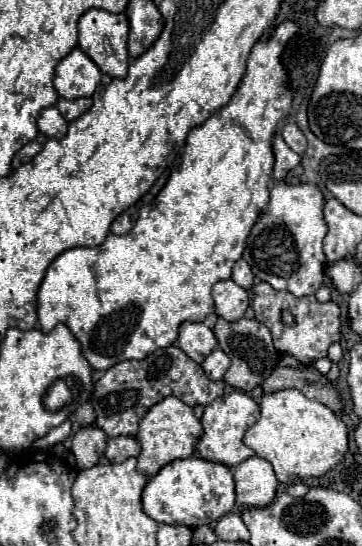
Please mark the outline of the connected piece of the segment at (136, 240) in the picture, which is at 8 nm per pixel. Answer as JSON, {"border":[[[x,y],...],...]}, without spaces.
{"border":[[[285,21],[269,39],[255,43],[247,73],[231,101],[203,125],[189,131],[179,167],[155,201],[141,209],[135,227],[127,235],[109,233],[105,243],[97,247],[67,249],[49,265],[39,287],[39,329],[49,333],[59,323],[67,325],[81,343],[81,353],[93,371],[105,371],[127,359],[145,359],[155,349],[169,347],[177,339],[179,323],[203,321],[215,311],[211,287],[231,277],[231,267],[241,259],[253,223],[269,203],[269,179],[275,161],[271,139],[275,125],[291,109],[291,91],[285,87],[287,73],[279,63],[279,55],[295,33],[297,25]]]}

